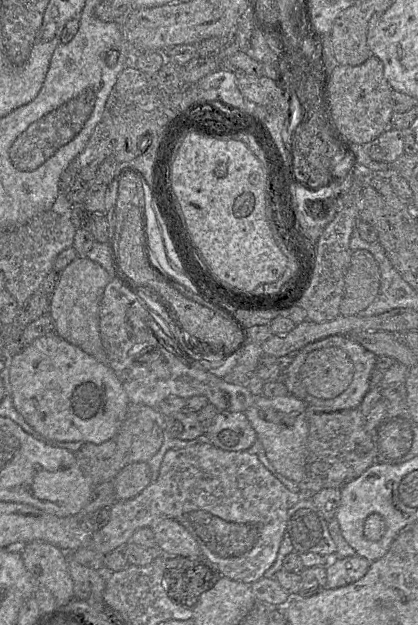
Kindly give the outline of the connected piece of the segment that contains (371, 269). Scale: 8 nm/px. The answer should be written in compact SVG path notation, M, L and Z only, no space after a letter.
M364 249L352 251L340 315L354 316L365 310L377 297L379 288L380 270L374 256Z

